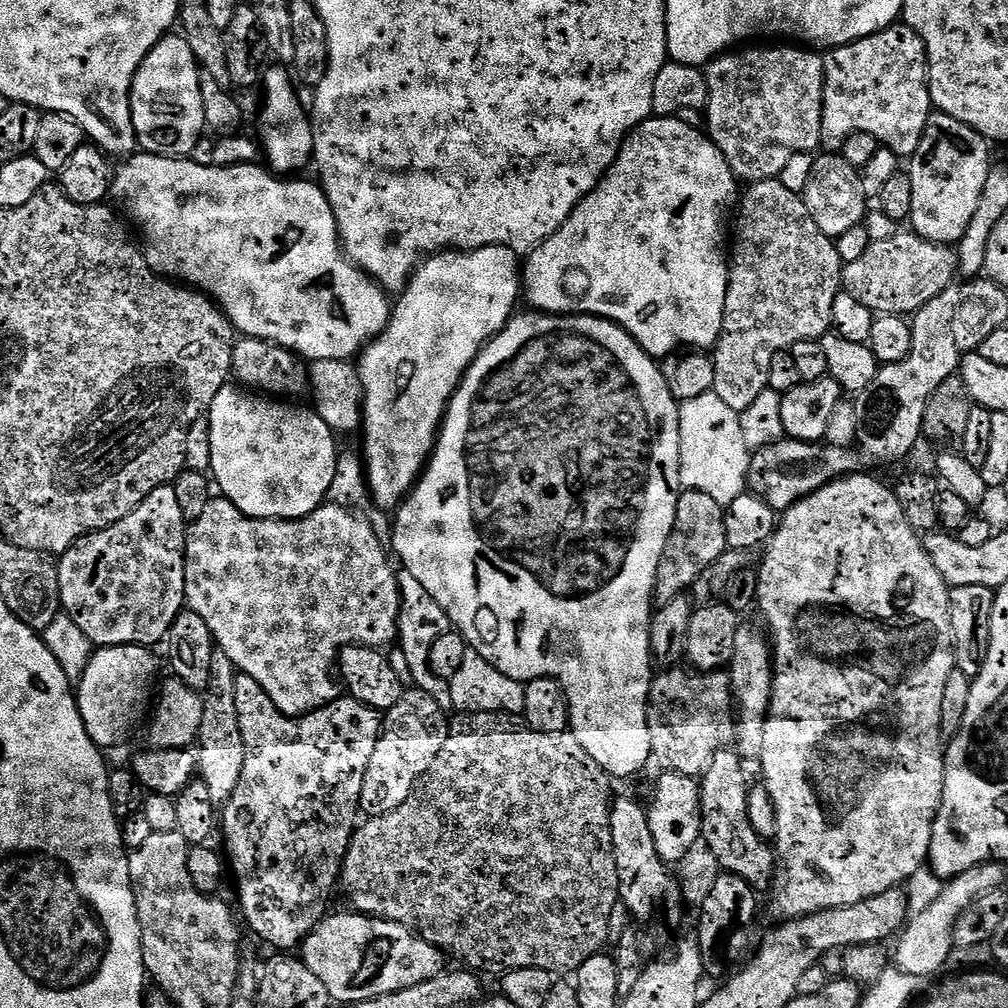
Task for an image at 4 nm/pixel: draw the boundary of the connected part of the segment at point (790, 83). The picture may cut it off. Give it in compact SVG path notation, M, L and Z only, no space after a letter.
M804 46L792 47L796 48L748 48L745 52L736 50L716 57L707 65L706 134L714 146L722 150L722 158L730 162L730 170L737 181L777 179L782 170L786 170L786 162L790 162L794 154L815 153L820 148L824 109L824 56Z

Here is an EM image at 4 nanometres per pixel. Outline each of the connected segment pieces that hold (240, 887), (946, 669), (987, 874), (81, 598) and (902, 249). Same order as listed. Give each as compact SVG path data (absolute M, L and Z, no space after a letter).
M243 674L237 675L235 689L235 705L238 708L238 721L242 730L242 740L245 742L245 766L242 768L241 780L228 803L222 808L222 836L224 832L224 848L230 872L236 875L236 892L240 895L242 920L252 927L252 932L260 940L265 940L272 950L296 950L303 945L304 940L317 928L321 920L329 915L328 903L332 900L332 891L337 891L340 870L344 863L344 855L352 841L352 833L357 831L358 819L362 809L362 782L366 778L366 766L370 766L370 754L374 754L374 746L380 740L382 731L382 716L376 709L351 698L338 698L324 708L308 713L307 716L287 716L280 712L278 706L254 682L254 678Z
M864 475L843 476L841 480L822 486L822 490L787 508L779 517L776 532L766 545L768 557L765 560L763 557L758 564L758 612L768 619L766 628L774 645L772 705L764 723L766 739L762 741L758 764L764 771L762 782L774 802L774 812L778 814L774 851L782 875L778 880L780 889L776 892L776 912L784 920L812 916L815 912L831 908L854 906L886 890L901 887L905 883L903 880L910 879L920 867L925 867L934 818L942 802L946 751L946 741L940 736L942 698L946 681L952 672L957 671L950 586L944 581L944 576L938 574L938 566L930 562L923 539L907 521L895 491L879 484L874 477Z
M1000 862L980 864L976 868L966 870L961 876L953 876L947 881L943 885L944 889L917 916L915 913L899 933L895 941L896 952L894 948L895 967L921 978L934 975L947 962L948 955L954 952L952 931L961 914L982 894L1005 887L1004 868L1005 865Z
M171 486L156 488L135 510L126 514L122 522L114 522L114 526L100 532L89 532L59 557L58 586L63 615L69 616L96 648L127 644L156 646L159 640L161 643L174 618L186 608L184 551L187 537L186 521L174 490Z
M911 230L871 242L862 258L844 265L843 291L850 293L874 314L904 316L915 314L930 298L942 294L957 279L955 247L926 242Z

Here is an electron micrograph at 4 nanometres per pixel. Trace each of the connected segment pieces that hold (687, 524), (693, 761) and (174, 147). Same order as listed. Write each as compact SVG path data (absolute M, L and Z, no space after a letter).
M681 491L674 526L670 530L666 550L658 562L654 593L657 605L674 602L674 598L685 595L700 577L702 570L706 570L706 566L714 566L714 562L718 562L718 558L722 558L722 554L728 551L724 509L725 505L714 502L710 494Z
M688 666L661 671L648 695L650 746L661 769L701 777L714 754L736 744L738 713L732 699L732 682L723 671L698 672Z
M183 35L163 36L146 54L132 83L132 121L136 143L151 156L188 158L194 146L205 135L202 106L202 69L196 63L194 50Z

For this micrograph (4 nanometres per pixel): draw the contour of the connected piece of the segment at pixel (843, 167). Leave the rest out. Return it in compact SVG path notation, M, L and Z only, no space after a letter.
M821 153L812 161L810 182L806 182L806 190L802 193L806 210L810 210L810 218L818 222L818 230L822 234L837 238L848 230L863 225L870 211L869 197L864 195L864 187L860 181L861 173L840 153Z

